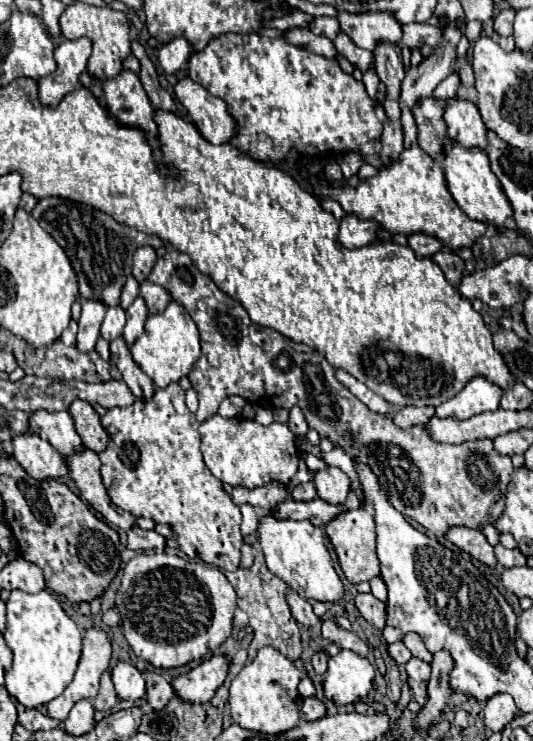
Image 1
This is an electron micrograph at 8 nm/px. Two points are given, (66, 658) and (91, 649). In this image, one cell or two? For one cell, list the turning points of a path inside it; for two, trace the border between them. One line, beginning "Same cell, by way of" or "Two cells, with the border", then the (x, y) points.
Two cells, with the border (45, 708), (48, 702), (60, 696), (65, 687), (73, 680), (81, 656), (83, 644), (82, 630)

